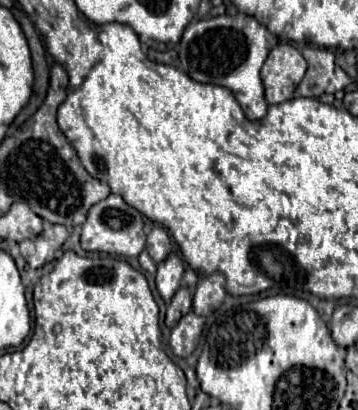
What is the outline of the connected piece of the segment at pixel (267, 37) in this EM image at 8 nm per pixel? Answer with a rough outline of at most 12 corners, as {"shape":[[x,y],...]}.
{"shape":[[253,16],[191,22],[183,72],[267,114],[259,72],[279,38]]}

